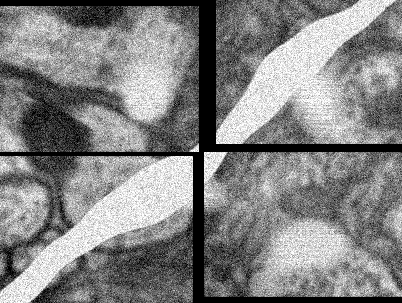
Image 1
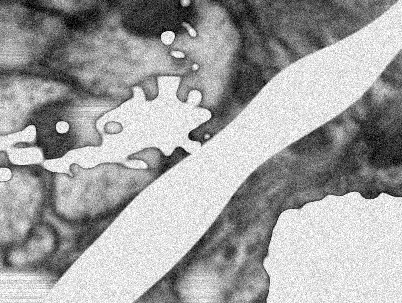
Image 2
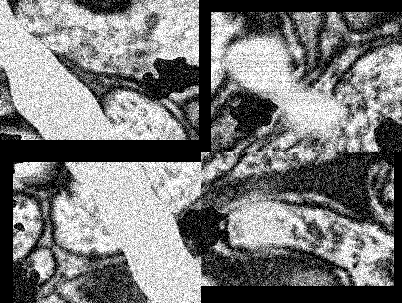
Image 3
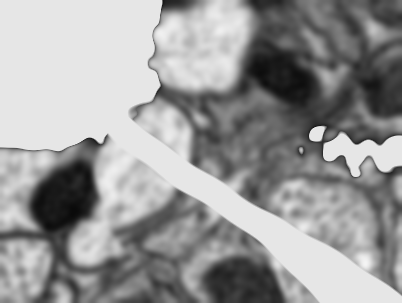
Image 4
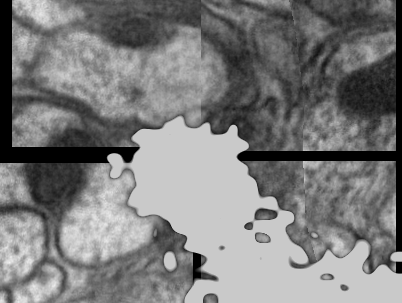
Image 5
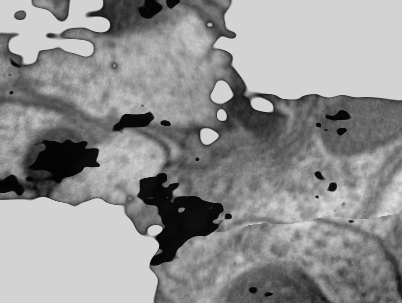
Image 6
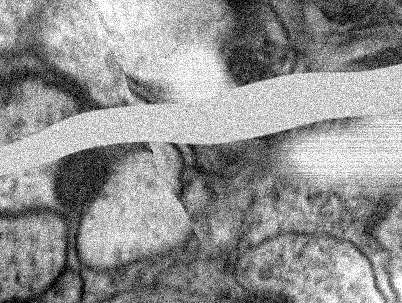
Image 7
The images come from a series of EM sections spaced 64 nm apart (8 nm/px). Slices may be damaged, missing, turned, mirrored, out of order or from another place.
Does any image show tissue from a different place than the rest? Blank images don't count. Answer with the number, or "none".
none

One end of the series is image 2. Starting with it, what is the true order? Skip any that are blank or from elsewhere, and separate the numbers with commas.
2, 4, 6, 7, 5, 1, 3

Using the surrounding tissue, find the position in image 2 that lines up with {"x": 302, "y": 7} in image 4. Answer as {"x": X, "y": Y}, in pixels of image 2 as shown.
{"x": 264, "y": 18}

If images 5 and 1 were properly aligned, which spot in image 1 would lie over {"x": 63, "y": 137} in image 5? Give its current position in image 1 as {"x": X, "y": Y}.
{"x": 45, "y": 112}

